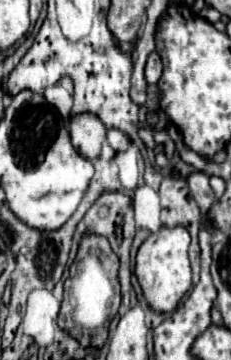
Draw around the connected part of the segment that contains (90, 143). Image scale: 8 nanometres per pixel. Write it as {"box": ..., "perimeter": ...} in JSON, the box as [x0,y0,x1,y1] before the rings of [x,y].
{"box":[69,114,107,160],"perimeter":[[[77,114],[77,116],[71,116],[69,120],[71,142],[75,150],[79,150],[79,154],[83,154],[83,158],[87,160],[99,158],[101,144],[105,140],[105,132],[107,128],[93,114]]]}

